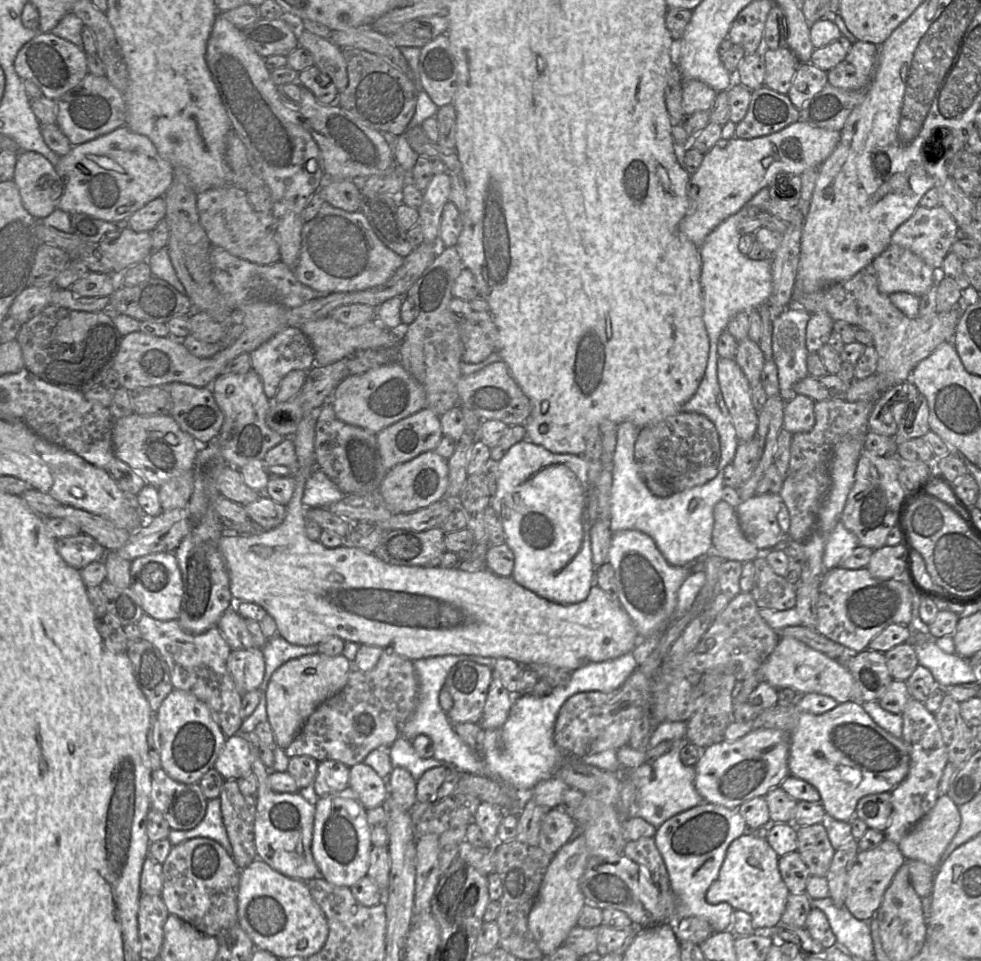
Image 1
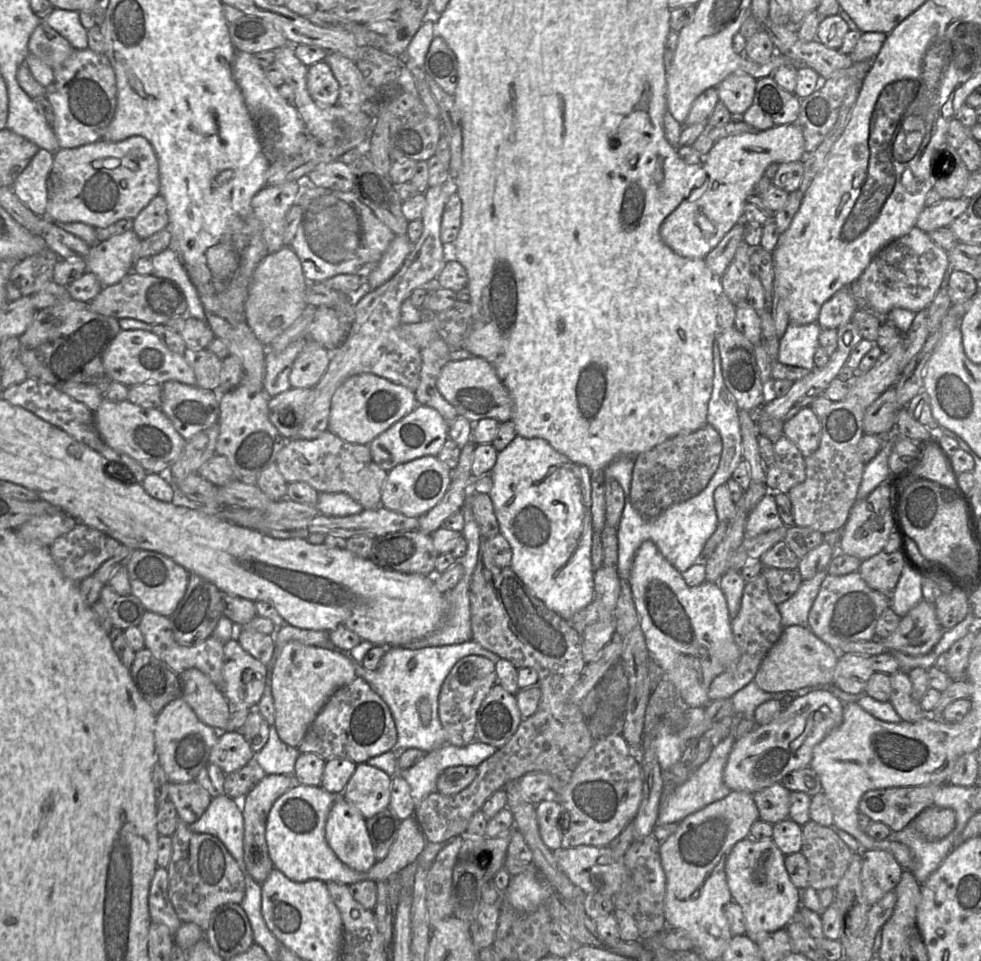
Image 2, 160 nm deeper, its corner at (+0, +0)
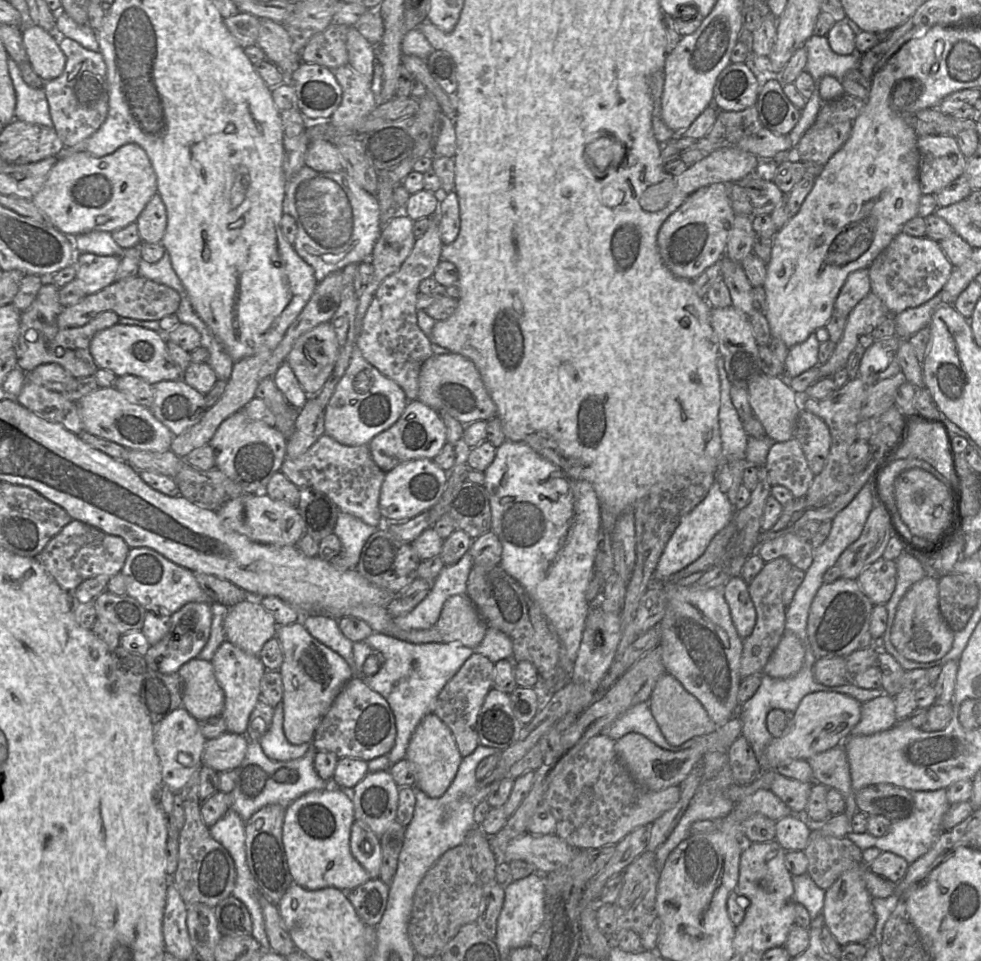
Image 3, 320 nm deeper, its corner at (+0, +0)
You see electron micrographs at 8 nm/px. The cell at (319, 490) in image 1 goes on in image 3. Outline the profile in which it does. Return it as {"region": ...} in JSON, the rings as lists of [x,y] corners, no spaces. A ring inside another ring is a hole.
{"region":[[[339,511],[333,533],[339,538],[342,550],[353,561],[354,566],[357,566],[365,543],[377,530],[378,527],[368,525],[351,514]]]}

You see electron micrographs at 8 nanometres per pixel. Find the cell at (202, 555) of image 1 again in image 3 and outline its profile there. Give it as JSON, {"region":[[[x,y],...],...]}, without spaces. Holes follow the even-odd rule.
{"region":[[[190,602],[171,615],[171,627],[166,636],[156,645],[150,646],[144,656],[147,669],[163,674],[178,673],[180,667],[196,658],[206,646],[212,624],[210,603]]]}

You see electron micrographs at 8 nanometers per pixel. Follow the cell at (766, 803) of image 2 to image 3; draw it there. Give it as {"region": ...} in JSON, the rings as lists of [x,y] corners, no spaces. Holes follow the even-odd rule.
{"region":[[[775,771],[769,791],[783,801],[795,815],[802,815],[810,793],[812,783],[783,777]]]}

